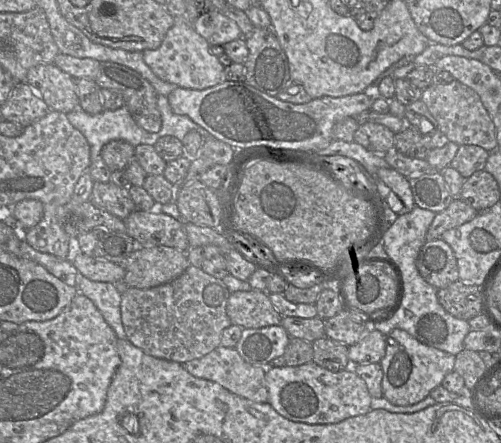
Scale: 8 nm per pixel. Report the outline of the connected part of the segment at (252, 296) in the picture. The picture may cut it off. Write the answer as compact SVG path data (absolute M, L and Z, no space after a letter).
M254 289L230 293L226 313L231 324L242 329L280 325L282 318L272 305L269 294Z

